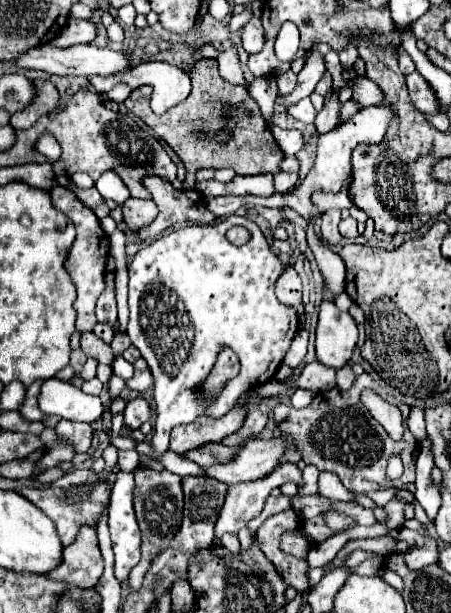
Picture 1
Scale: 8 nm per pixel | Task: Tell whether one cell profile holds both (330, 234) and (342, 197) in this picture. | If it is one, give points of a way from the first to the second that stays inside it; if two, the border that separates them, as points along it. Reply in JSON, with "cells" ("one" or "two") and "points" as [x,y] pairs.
{"cells":"two","points":[[319,216],[325,214],[326,212],[329,212],[330,210],[340,211]]}

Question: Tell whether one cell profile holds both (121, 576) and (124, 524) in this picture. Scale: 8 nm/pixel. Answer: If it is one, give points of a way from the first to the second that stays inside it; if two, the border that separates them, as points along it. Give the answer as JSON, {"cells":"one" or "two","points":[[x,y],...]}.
{"cells":"one","points":[[120,571],[128,532]]}

